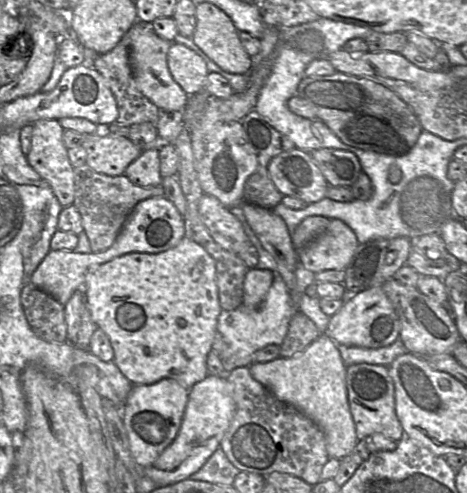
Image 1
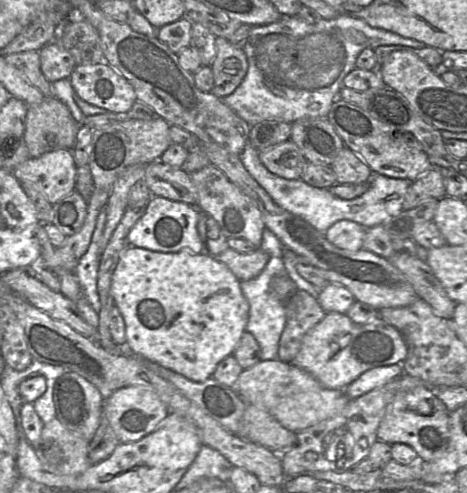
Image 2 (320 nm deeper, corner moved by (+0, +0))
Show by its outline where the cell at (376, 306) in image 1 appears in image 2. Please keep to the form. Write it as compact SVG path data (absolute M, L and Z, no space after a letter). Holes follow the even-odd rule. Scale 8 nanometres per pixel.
M327 312L323 319L310 329L292 363L316 378L329 389L344 390L369 369L389 366L407 357L407 345L401 333L381 317L358 324L346 314Z

